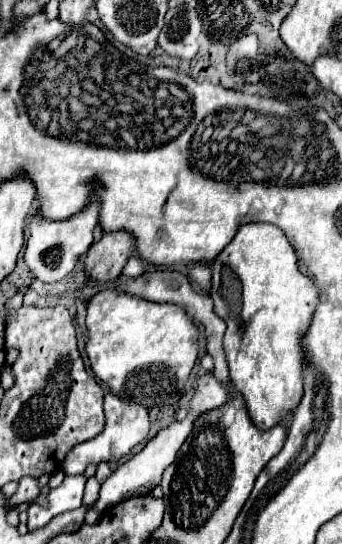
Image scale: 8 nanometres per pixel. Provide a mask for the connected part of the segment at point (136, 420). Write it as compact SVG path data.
M106 394L104 396L104 416L106 416L106 426L104 432L98 434L96 438L74 446L64 462L62 462L62 470L64 474L82 474L86 470L86 466L90 462L102 462L102 460L110 460L110 458L122 458L124 454L128 454L138 442L142 442L148 436L148 428L150 428L150 420L148 420L148 410L144 406L132 404L132 402L124 402L114 394Z

